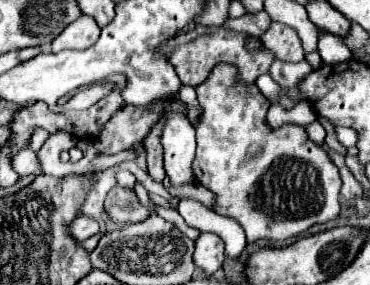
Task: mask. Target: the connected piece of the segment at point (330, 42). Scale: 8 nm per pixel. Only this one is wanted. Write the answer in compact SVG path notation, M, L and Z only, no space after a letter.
M318 33L318 53L325 64L337 64L352 58L352 52L336 36Z

